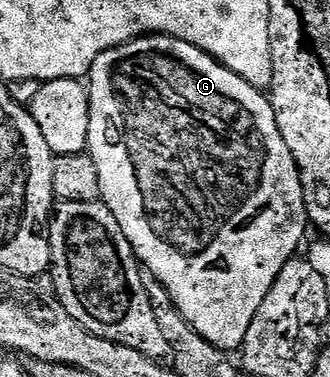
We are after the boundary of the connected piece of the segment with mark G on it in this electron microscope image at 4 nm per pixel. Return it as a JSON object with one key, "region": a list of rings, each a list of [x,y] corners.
{"region":[[[149,34],[102,52],[98,60],[94,60],[88,86],[88,103],[90,132],[87,153],[98,168],[100,198],[110,208],[110,212],[114,212],[114,220],[118,220],[126,240],[130,240],[132,251],[136,253],[143,269],[154,272],[154,276],[171,296],[178,312],[182,312],[182,316],[192,325],[194,332],[198,332],[198,336],[210,340],[210,344],[225,352],[239,351],[278,272],[282,272],[286,263],[292,261],[299,251],[296,249],[299,248],[304,233],[310,230],[300,173],[290,148],[286,148],[286,140],[282,140],[282,132],[278,132],[269,95],[263,90],[255,90],[249,82],[242,80],[242,76],[230,72],[230,68],[202,52],[202,48],[194,48],[194,44],[186,44],[186,40],[178,40],[165,34]]]}

